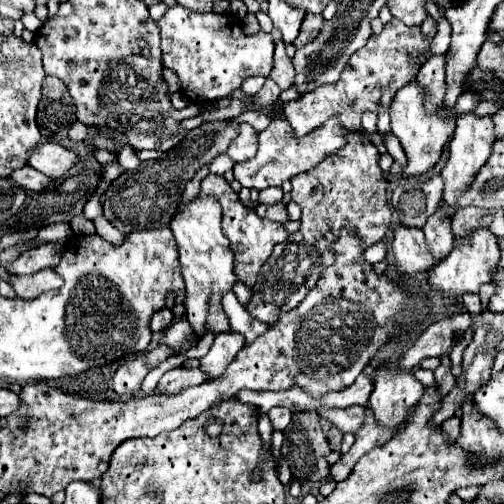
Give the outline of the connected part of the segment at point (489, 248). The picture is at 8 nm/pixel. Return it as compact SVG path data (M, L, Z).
M474 228L460 246L456 246L448 258L444 258L442 262L438 262L432 270L430 270L430 286L434 290L440 290L442 294L450 296L450 300L456 300L458 296L466 294L466 292L478 292L480 284L490 282L492 270L496 268L500 260L500 250L498 250L498 240L490 230L482 230L482 228Z

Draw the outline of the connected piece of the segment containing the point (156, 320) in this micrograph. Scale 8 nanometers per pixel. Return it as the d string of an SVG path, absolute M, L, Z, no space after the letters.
M164 308L164 310L160 310L160 312L152 318L150 328L152 328L154 332L162 332L162 330L166 330L166 328L172 324L172 320L174 320L172 310L170 310L170 308Z

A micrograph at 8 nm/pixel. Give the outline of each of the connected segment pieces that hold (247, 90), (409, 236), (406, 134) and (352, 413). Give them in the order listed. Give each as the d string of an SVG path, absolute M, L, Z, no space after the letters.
M246 78L244 82L242 82L242 86L240 86L240 90L244 92L244 94L248 94L248 96L254 96L260 88L262 88L262 84L264 84L264 80L266 78Z
M398 224L394 228L392 252L402 274L412 276L418 272L426 272L436 264L434 258L428 254L428 246L420 228L408 228Z
M414 80L408 82L404 88L400 88L400 94L396 94L396 98L392 100L392 106L390 106L390 116L392 116L392 134L400 140L402 148L404 148L404 154L406 154L406 166L404 166L404 176L420 176L420 174L426 174L430 168L436 166L436 162L440 160L442 156L442 150L446 146L446 142L452 138L452 130L454 130L454 122L456 122L456 116L462 114L462 112L468 112L468 110L474 110L478 106L478 94L476 92L468 92L468 94L462 94L456 102L456 106L452 108L452 118L448 120L442 120L440 118L440 112L442 108L428 116L426 110L424 110L424 90L420 90L420 84L416 84Z
M350 406L350 408L318 408L316 414L322 420L328 420L334 424L340 432L358 432L358 426L364 420L364 408L362 406Z

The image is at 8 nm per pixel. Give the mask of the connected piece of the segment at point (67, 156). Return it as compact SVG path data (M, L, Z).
M54 142L38 144L36 150L32 150L32 154L30 154L30 166L50 178L64 176L80 160L82 158L76 152L72 152L60 144L54 144Z

